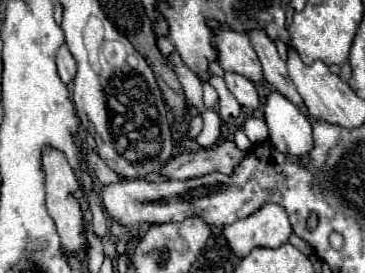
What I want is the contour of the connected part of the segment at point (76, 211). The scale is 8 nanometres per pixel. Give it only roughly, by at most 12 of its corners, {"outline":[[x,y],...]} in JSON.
{"outline":[[44,149],[48,213],[68,251],[86,249],[72,167]]}

